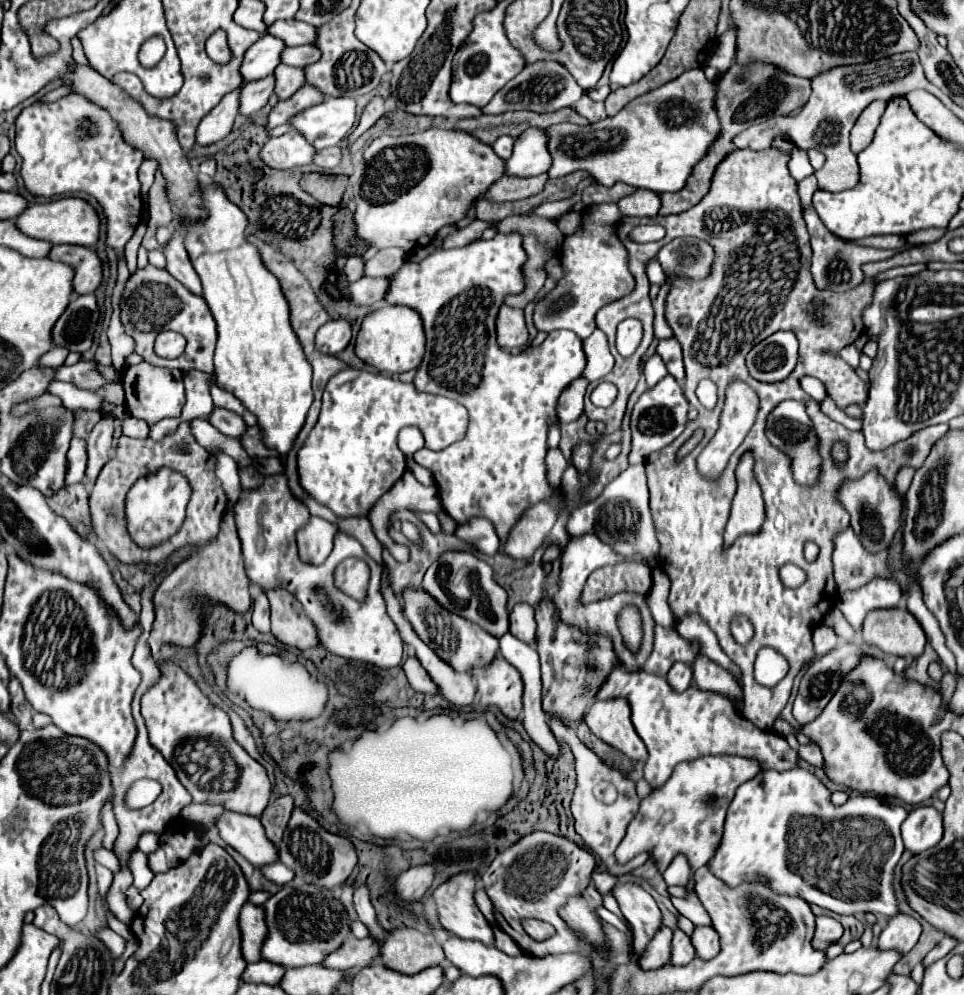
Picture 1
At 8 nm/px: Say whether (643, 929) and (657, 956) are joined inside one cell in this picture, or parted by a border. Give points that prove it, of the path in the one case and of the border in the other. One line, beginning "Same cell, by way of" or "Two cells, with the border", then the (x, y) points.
Two cells, with the border (638, 964), (647, 944), (652, 941), (658, 929), (663, 926)

